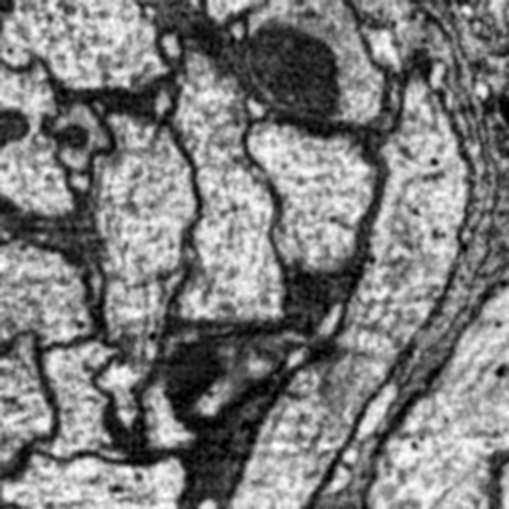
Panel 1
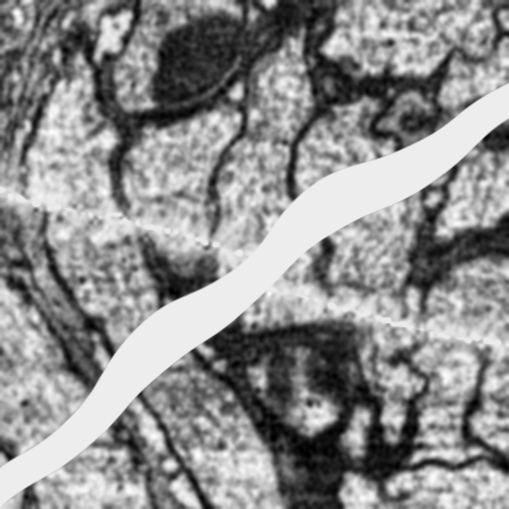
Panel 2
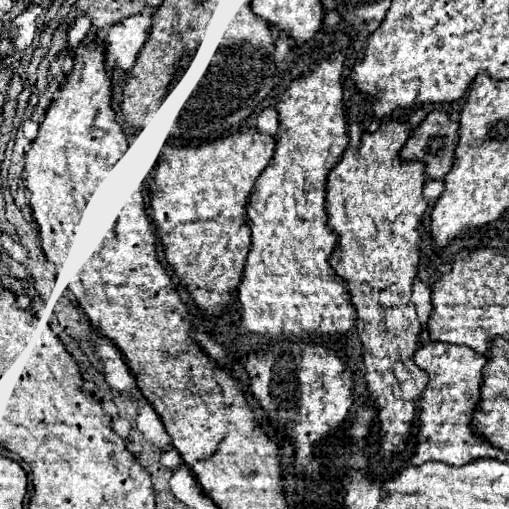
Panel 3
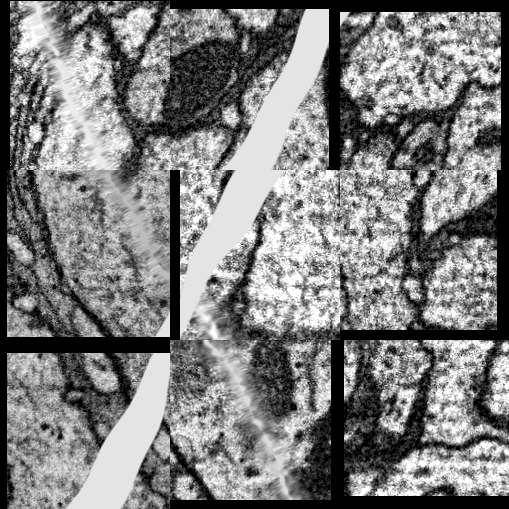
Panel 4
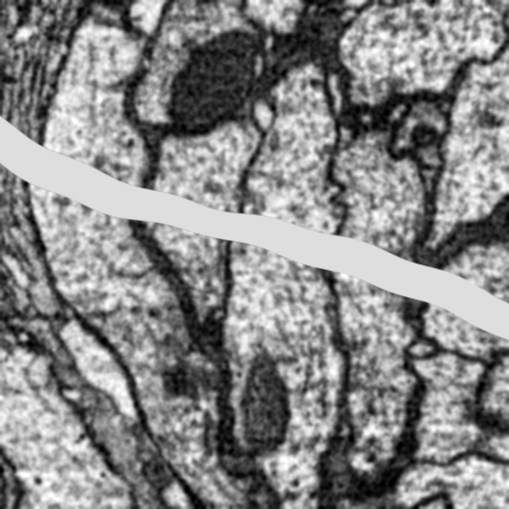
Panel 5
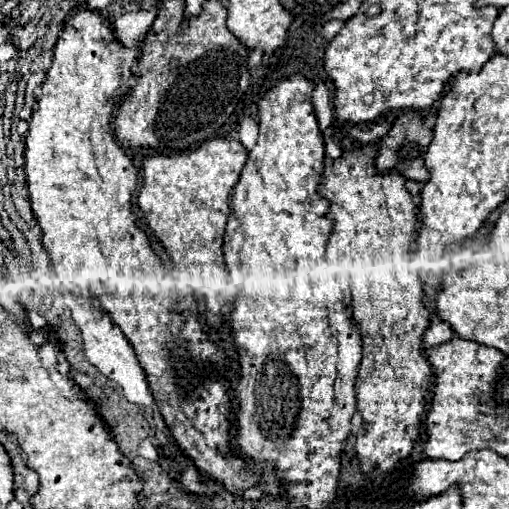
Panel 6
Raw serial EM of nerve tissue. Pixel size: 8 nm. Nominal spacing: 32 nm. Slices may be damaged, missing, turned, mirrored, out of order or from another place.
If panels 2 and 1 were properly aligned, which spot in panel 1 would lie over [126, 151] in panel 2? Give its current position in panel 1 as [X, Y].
[368, 164]

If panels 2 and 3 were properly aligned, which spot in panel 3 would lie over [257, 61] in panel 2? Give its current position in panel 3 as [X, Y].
[290, 87]

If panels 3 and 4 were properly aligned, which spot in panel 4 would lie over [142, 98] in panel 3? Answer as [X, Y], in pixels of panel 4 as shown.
[147, 90]

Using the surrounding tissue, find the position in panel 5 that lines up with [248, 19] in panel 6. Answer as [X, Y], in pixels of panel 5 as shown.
[261, 6]

